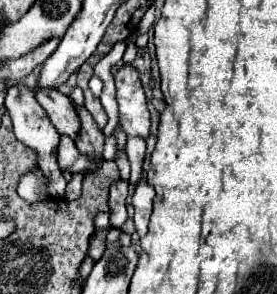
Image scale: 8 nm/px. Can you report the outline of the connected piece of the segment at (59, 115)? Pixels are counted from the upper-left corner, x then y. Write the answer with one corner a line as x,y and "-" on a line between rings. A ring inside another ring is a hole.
36,89
34,95
36,95
38,103
48,111
48,117
54,123
54,127
60,133
66,133
72,139
76,139
80,121
78,121
78,115
76,115
70,99
66,95
62,95
58,89
46,89
46,91

